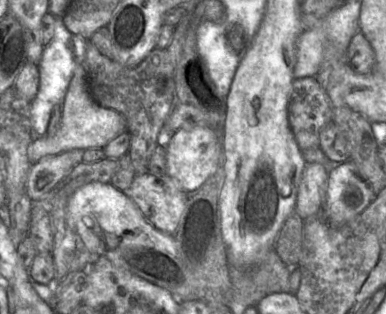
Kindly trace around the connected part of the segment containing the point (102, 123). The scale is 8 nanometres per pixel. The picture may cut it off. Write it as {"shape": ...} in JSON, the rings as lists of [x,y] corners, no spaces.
{"shape":[[[77,66],[62,103],[61,123],[54,135],[36,137],[27,148],[27,156],[33,164],[42,158],[73,149],[103,149],[108,142],[127,130],[126,119],[119,112],[102,107],[92,97],[85,68]]]}

